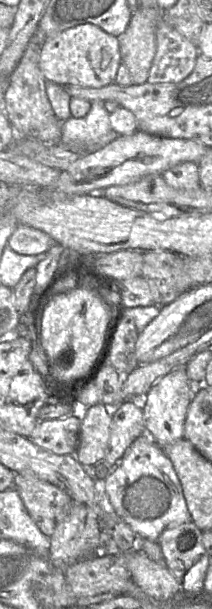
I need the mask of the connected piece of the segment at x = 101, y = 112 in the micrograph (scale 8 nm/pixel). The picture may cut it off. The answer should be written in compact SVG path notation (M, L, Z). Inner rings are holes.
M95 100L91 103L91 110L85 117L71 117L62 124L61 142L69 149L94 147L95 140L114 131L104 101Z

